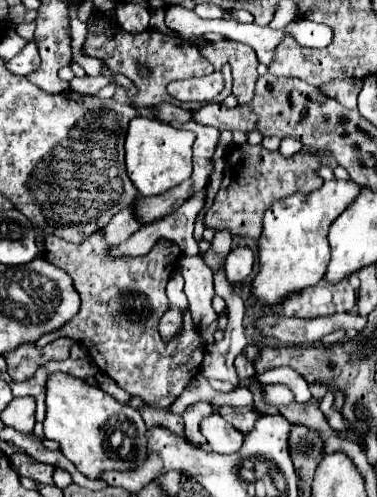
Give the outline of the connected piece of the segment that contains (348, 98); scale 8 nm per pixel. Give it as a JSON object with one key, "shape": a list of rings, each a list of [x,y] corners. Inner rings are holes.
{"shape":[[[341,79],[335,83],[327,83],[327,87],[321,87],[321,91],[327,91],[327,95],[335,95],[339,103],[343,103],[349,109],[357,109],[357,95],[359,95],[359,81],[357,79]]]}

